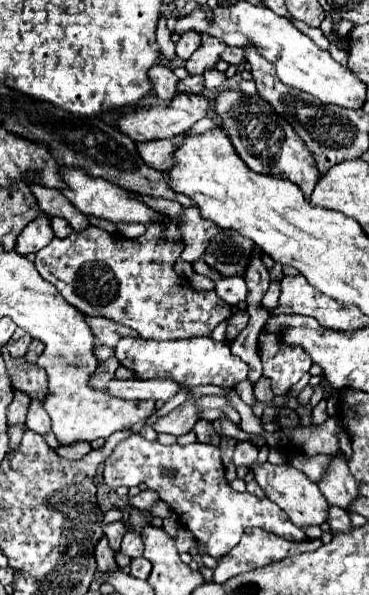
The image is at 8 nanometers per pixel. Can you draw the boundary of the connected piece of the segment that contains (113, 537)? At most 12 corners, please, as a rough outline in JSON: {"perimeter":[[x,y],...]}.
{"perimeter":[[123,521],[105,525],[105,537],[111,549],[119,551],[127,533]]}

